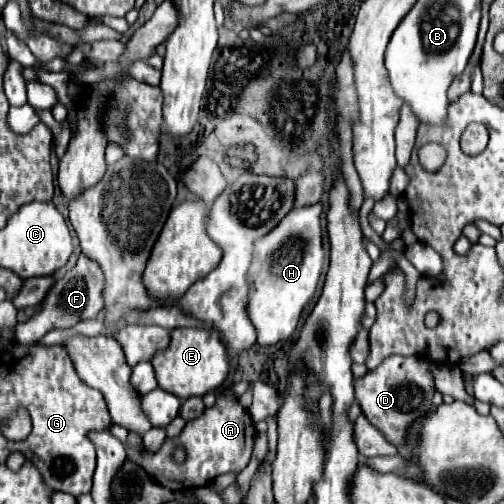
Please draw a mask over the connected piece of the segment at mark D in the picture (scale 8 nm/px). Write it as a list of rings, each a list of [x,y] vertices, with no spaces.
[[[390,355],[376,369],[368,371],[362,379],[356,379],[354,389],[356,389],[356,399],[362,405],[362,413],[394,445],[402,443],[408,425],[416,417],[422,417],[426,413],[434,411],[434,405],[432,405],[432,395],[434,395],[432,373],[418,357]]]

